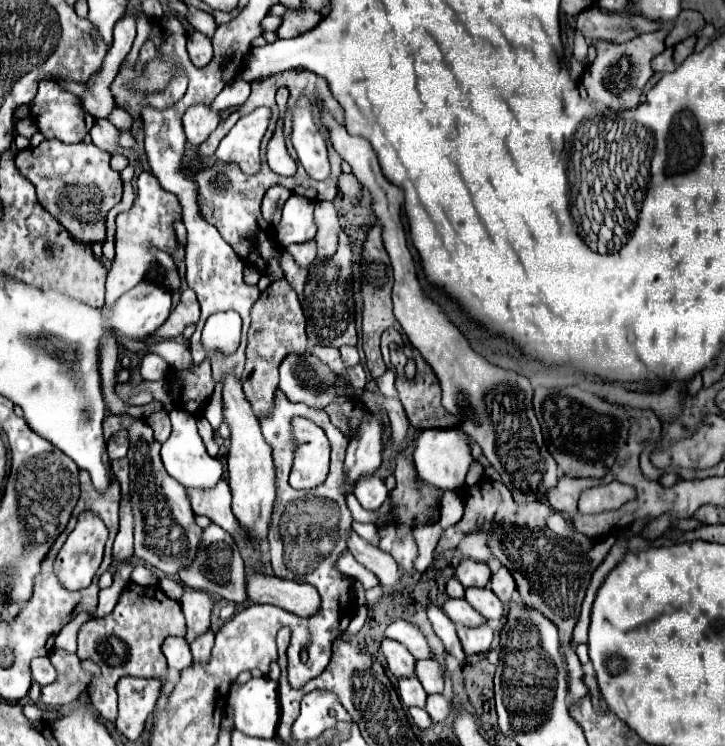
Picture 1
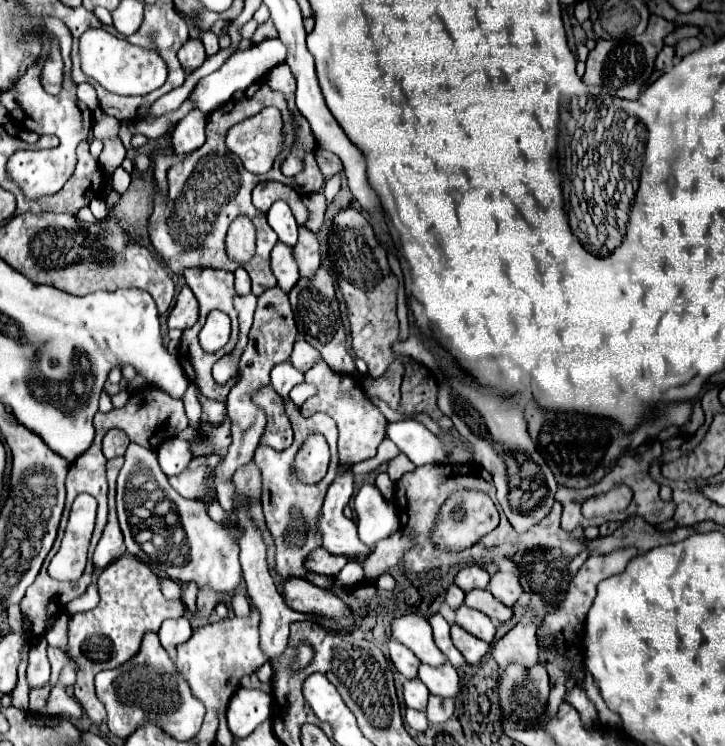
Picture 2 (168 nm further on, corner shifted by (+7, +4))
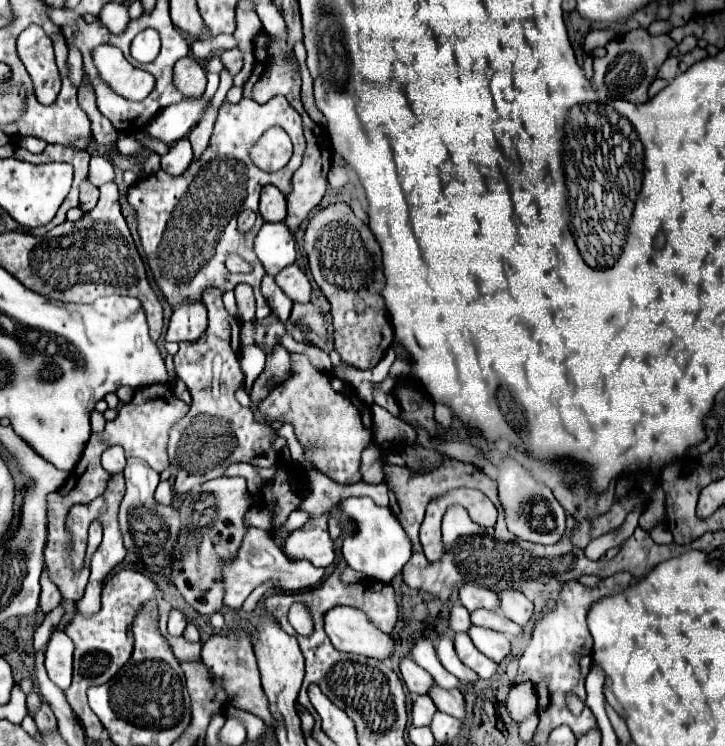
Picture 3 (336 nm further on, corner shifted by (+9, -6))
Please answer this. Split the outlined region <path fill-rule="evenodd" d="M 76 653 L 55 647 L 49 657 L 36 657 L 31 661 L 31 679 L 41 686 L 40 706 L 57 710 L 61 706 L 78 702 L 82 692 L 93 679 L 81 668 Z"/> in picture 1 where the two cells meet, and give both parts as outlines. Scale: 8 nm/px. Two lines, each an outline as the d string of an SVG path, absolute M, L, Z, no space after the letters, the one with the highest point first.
M55 647L49 659L57 671L57 681L41 687L40 706L46 710L57 710L61 706L78 702L93 676L83 671L76 653Z
M36 657L31 661L31 679L41 687L57 681L57 671L52 666L49 657Z

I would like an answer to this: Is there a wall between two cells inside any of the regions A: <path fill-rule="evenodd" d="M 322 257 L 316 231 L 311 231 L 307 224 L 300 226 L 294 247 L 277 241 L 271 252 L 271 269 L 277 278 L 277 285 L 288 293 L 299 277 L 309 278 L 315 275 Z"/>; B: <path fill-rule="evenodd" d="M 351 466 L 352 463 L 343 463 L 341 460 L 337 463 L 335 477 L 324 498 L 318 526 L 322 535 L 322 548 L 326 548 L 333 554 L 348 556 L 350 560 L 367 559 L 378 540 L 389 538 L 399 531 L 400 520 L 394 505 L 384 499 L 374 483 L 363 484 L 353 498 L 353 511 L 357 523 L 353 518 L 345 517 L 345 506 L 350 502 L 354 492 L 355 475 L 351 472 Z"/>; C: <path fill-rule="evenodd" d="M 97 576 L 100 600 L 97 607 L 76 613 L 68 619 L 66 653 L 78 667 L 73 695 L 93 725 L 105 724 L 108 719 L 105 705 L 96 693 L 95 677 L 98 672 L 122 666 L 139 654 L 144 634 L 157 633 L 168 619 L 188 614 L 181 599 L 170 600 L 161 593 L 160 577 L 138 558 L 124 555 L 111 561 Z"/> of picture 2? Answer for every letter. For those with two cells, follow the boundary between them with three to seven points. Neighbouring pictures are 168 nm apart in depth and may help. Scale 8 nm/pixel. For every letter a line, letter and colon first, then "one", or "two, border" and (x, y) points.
A: two, border (293, 247), (292, 254), (296, 259), (300, 276)
B: two, border (356, 523), (358, 538), (372, 550)
C: one

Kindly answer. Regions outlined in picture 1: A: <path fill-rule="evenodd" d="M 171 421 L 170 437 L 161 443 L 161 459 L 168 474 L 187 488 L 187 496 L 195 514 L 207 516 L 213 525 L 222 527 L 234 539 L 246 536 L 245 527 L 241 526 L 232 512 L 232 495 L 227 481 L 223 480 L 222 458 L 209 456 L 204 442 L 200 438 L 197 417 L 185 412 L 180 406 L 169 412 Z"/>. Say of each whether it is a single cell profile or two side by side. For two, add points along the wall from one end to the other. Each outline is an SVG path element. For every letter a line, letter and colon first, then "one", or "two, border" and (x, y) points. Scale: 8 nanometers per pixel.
A: two, border (221, 479), (209, 488), (189, 487), (187, 489)

